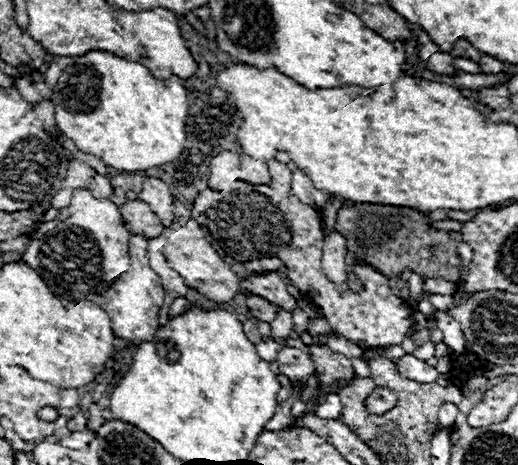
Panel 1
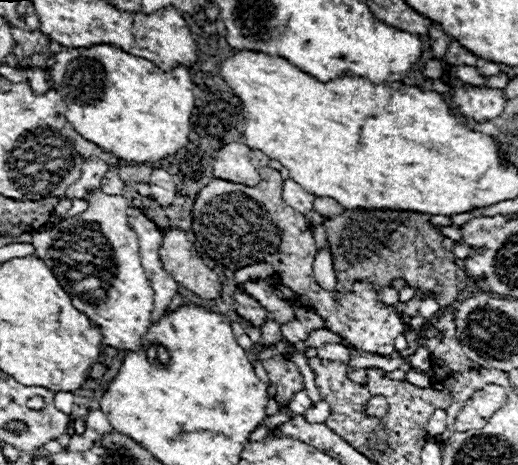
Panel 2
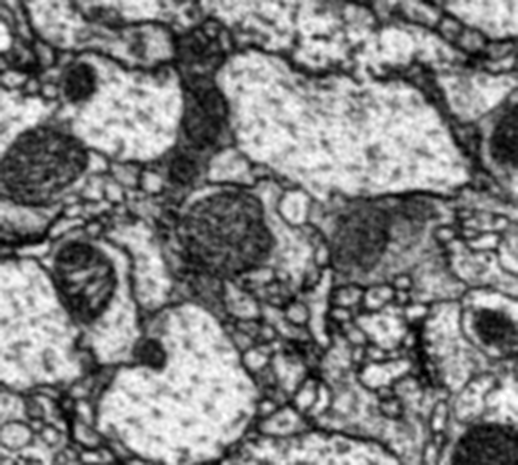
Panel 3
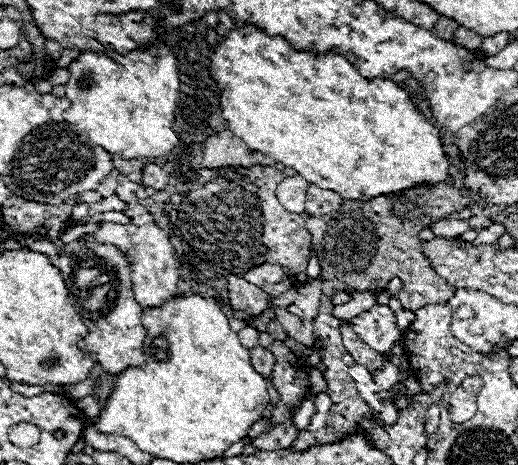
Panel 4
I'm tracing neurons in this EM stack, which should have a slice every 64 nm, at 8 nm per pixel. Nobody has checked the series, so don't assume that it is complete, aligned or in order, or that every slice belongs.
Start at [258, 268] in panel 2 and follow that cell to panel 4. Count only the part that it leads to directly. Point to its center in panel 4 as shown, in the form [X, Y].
[268, 274]

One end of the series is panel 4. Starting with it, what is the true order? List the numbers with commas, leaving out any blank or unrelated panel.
4, 3, 2, 1

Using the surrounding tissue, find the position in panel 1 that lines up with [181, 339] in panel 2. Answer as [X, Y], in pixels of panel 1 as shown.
[190, 333]

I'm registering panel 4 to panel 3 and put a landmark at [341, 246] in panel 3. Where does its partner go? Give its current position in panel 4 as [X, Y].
[333, 248]

